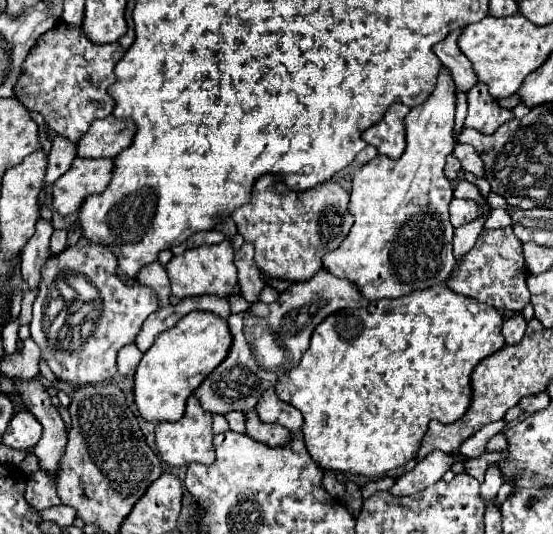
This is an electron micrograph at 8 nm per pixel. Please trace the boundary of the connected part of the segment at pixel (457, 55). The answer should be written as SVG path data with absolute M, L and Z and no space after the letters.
M453 30L445 40L435 44L433 50L435 50L437 58L441 60L443 68L447 68L451 72L451 78L455 82L457 92L465 92L467 94L477 84L477 76L473 72L471 60L457 46L459 34L461 34L461 30Z

